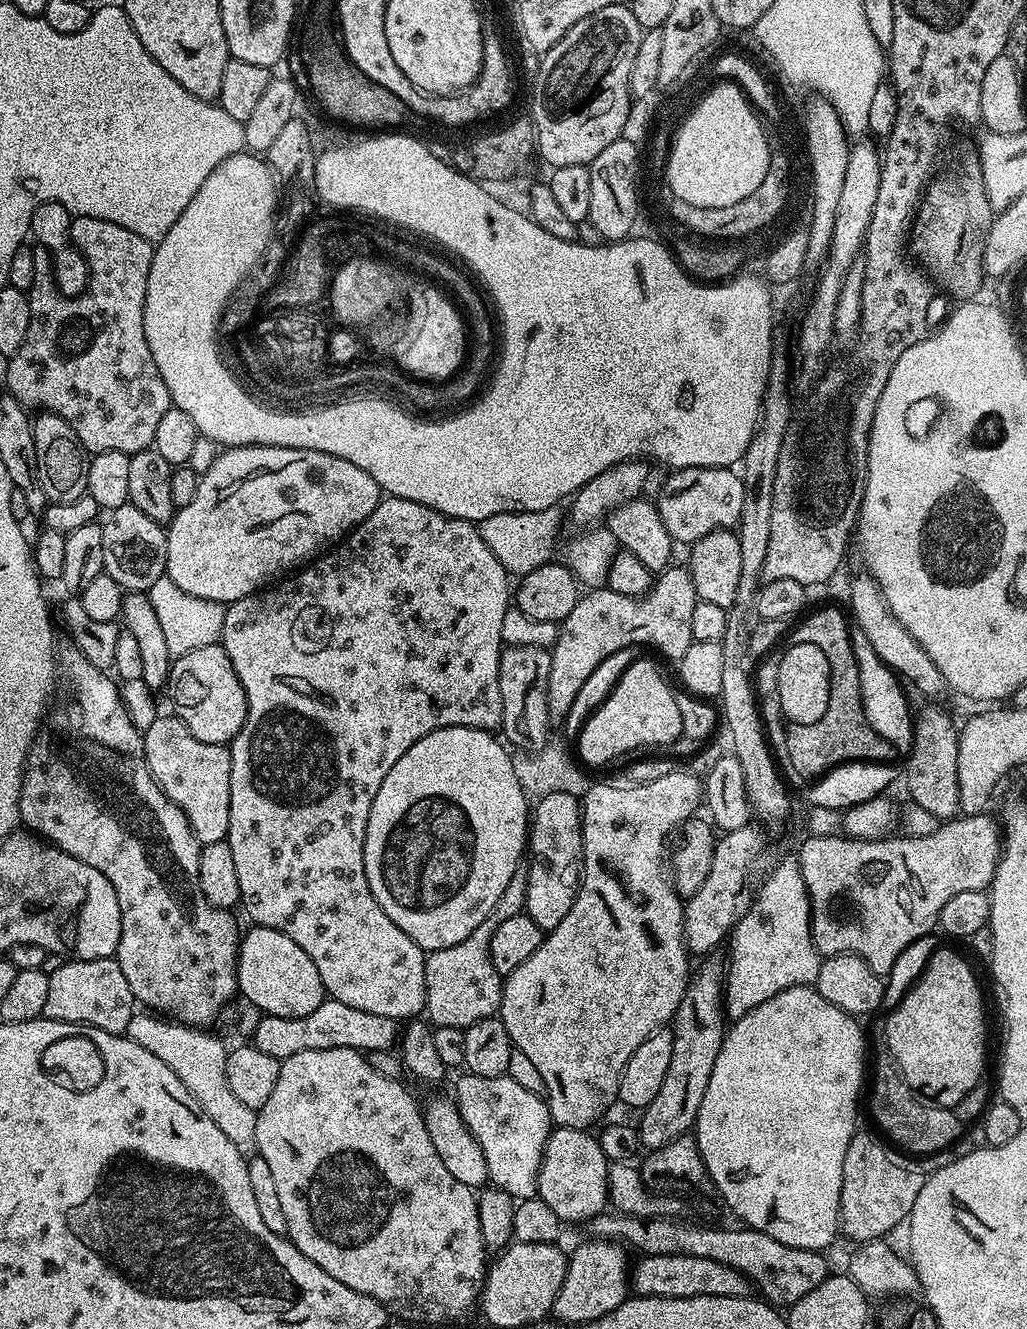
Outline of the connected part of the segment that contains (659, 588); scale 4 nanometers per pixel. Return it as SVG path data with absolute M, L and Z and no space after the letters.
M669 566L659 573L658 579L643 596L627 596L626 594L614 594L607 586L596 586L585 591L580 601L570 610L570 614L559 625L556 641L550 649L550 678L548 679L548 715L553 721L563 721L578 690L590 674L594 673L602 662L612 654L626 647L635 648L642 644L653 644L664 656L669 656L672 662L679 662L682 654L686 654L686 646L692 644L693 638L690 634L690 622L694 615L696 605L696 591L692 574L687 567Z

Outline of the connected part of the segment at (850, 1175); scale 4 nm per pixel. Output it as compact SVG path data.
M857 1134L852 1137L850 1146L846 1150L844 1159L844 1181L840 1191L840 1226L839 1231L844 1232L852 1239L852 1242L863 1242L865 1240L878 1240L887 1237L891 1228L896 1228L905 1223L908 1215L912 1213L914 1202L918 1198L918 1190L922 1187L925 1177L920 1176L916 1168L905 1156L903 1151L889 1146L883 1139L875 1140L872 1136Z

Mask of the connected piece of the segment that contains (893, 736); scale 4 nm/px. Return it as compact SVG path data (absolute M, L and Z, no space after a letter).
M852 628L850 646L854 646L854 662L858 662L856 681L862 686L862 706L870 726L874 726L874 732L882 734L882 738L894 746L897 754L908 754L915 740L914 712L908 709L908 696L904 693L901 677L888 667L874 646L870 646L870 638L866 638L860 628Z

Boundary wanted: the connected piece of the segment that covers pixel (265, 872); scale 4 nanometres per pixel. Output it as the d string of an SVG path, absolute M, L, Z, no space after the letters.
M385 495L377 508L331 550L315 557L295 574L225 607L222 643L234 666L234 674L238 674L238 682L242 682L242 690L246 690L248 703L246 722L242 722L242 730L238 730L230 745L230 826L226 841L230 854L234 854L240 904L253 925L278 930L286 934L286 938L294 938L294 942L310 954L310 962L314 962L318 978L322 978L325 993L333 1000L346 1002L346 1006L354 1006L354 1010L382 1014L382 1018L394 1018L397 1022L411 1021L424 1012L426 953L386 918L386 910L378 906L366 882L366 822L370 818L370 806L374 806L374 794L378 794L378 786L382 786L386 774L390 774L390 766L394 766L418 738L454 726L500 728L502 694L498 690L498 666L502 617L510 606L508 580L509 572L494 558L490 546L482 542L482 534L473 521L453 520L425 504Z

